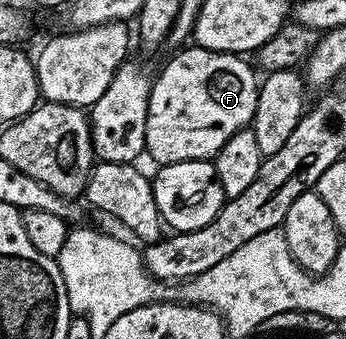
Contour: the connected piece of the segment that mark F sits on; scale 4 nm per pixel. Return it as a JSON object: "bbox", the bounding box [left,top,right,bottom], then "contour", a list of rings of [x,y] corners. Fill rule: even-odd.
{"bbox":[146,46,260,166],"contour":[[[186,46],[175,52],[178,53],[163,66],[159,76],[153,77],[150,85],[146,152],[158,166],[185,160],[210,160],[222,149],[224,142],[228,142],[232,134],[243,131],[256,114],[260,80],[259,77],[254,77],[255,69],[250,69],[242,61],[245,59],[241,55],[233,52],[213,52],[197,46]]]}

